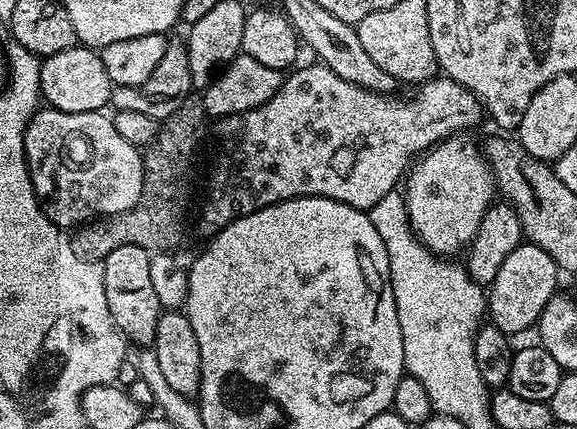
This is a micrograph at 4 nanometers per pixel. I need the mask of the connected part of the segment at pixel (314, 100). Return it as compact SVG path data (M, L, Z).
M321 63L313 64L306 65L303 69L295 68L293 71L287 72L280 91L276 91L276 95L272 95L272 99L268 99L268 103L264 103L252 111L244 111L231 117L223 117L217 122L218 162L215 163L214 170L210 173L210 182L206 185L206 202L202 205L202 221L210 228L210 231L222 229L228 223L232 223L244 215L252 215L252 211L275 205L281 201L287 201L293 197L327 197L328 199L336 199L340 203L348 203L348 207L369 211L376 203L379 203L380 199L384 198L384 195L388 195L389 192L399 188L404 174L411 168L416 155L425 153L427 149L437 145L439 141L451 135L470 131L466 129L480 124L482 119L484 121L482 100L472 91L468 91L468 87L456 83L451 77L436 75L433 80L422 82L421 85L417 86L415 93L418 94L415 95L414 101L405 101L402 95L373 93L356 83L348 83L348 79L340 79L340 75L336 75L336 71L332 71L327 65Z

